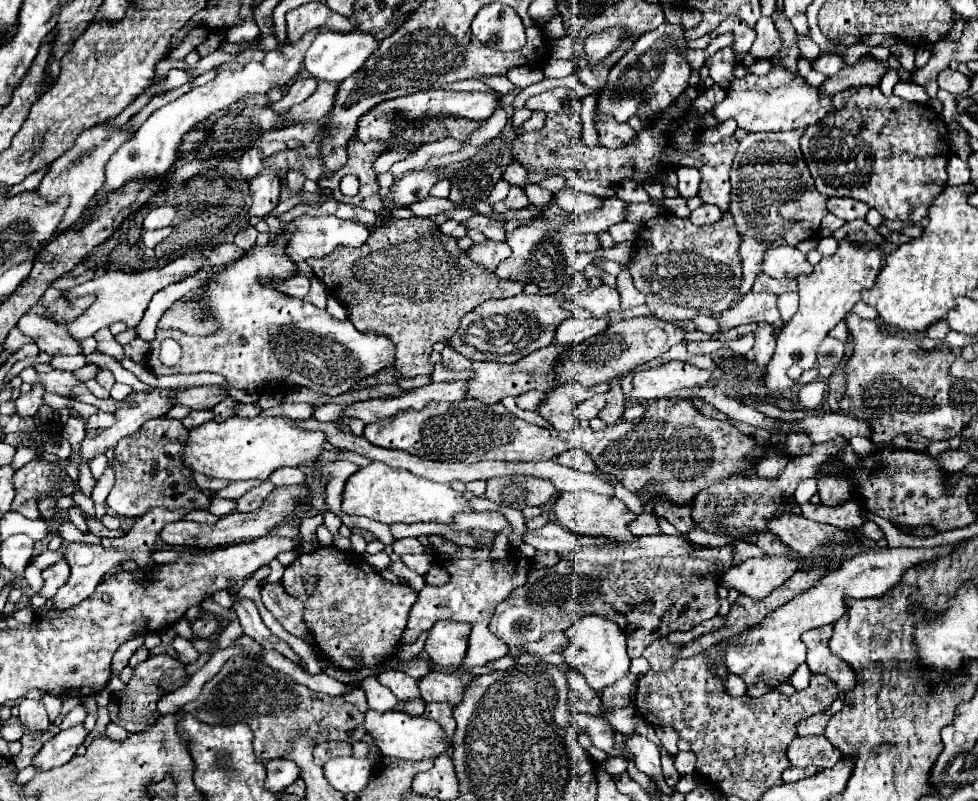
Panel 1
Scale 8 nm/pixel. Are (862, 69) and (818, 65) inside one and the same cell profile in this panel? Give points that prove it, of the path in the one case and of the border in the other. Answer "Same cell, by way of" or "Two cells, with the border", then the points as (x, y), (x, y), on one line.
Two cells, with the border (828, 77), (837, 75), (842, 69), (848, 66)

